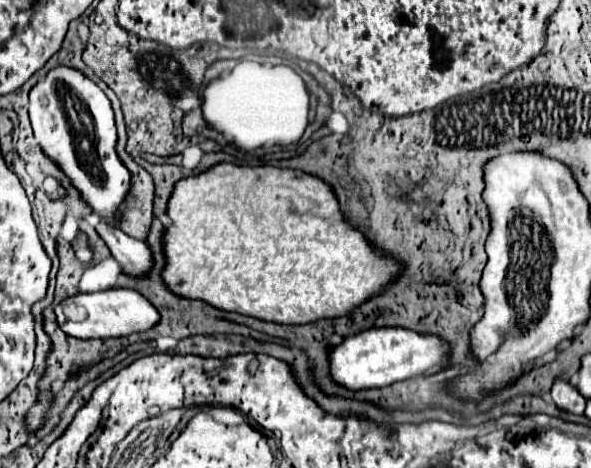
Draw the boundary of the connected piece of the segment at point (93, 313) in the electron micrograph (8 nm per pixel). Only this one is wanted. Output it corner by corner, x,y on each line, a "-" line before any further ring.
108,289
98,293
80,293
64,299
56,309
56,321
66,335
78,339
106,339
124,337
130,333
142,333
160,321
158,309
134,289

